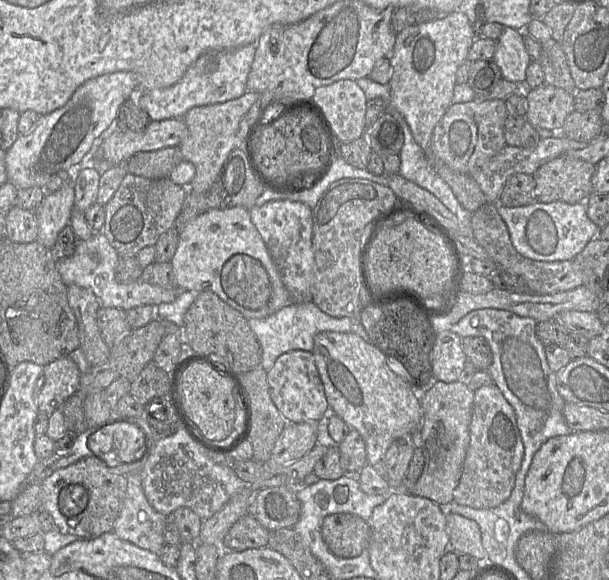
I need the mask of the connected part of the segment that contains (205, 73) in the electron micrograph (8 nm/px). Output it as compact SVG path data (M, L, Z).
M256 45L203 53L174 85L136 93L139 106L152 121L181 118L192 108L223 103L242 96L247 91L247 79L256 53Z

